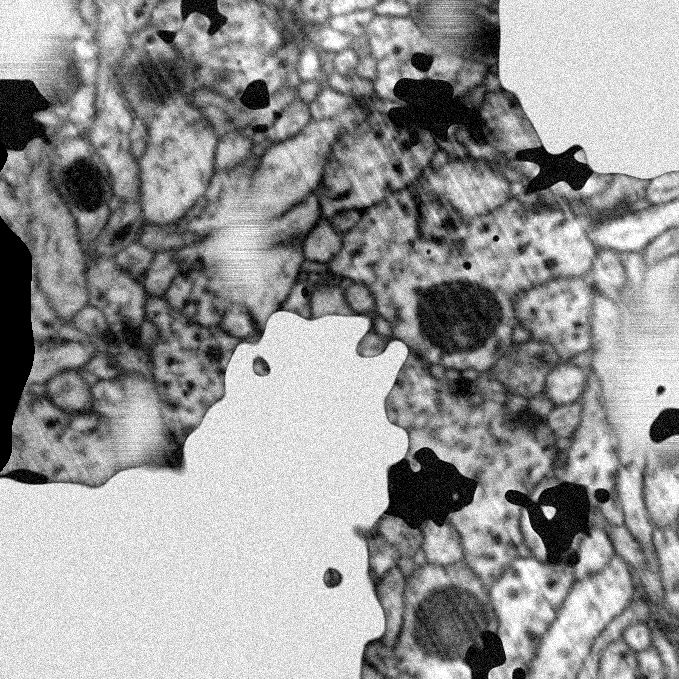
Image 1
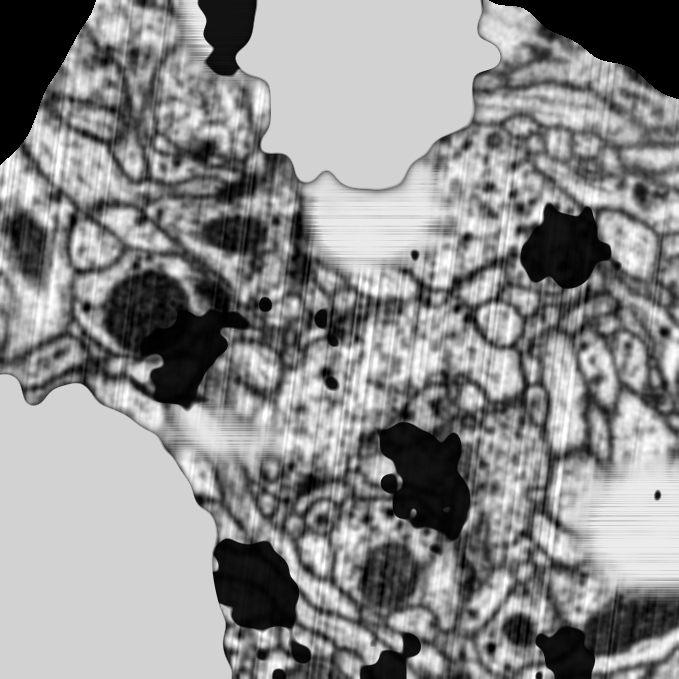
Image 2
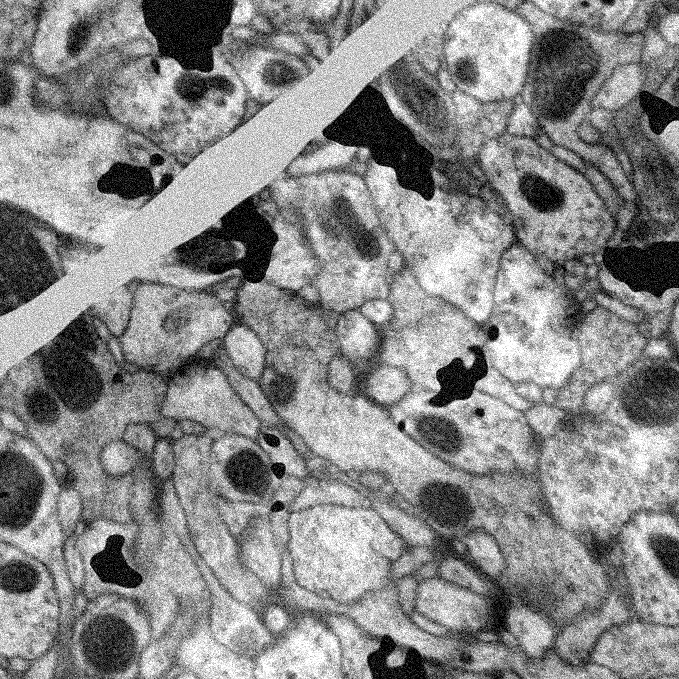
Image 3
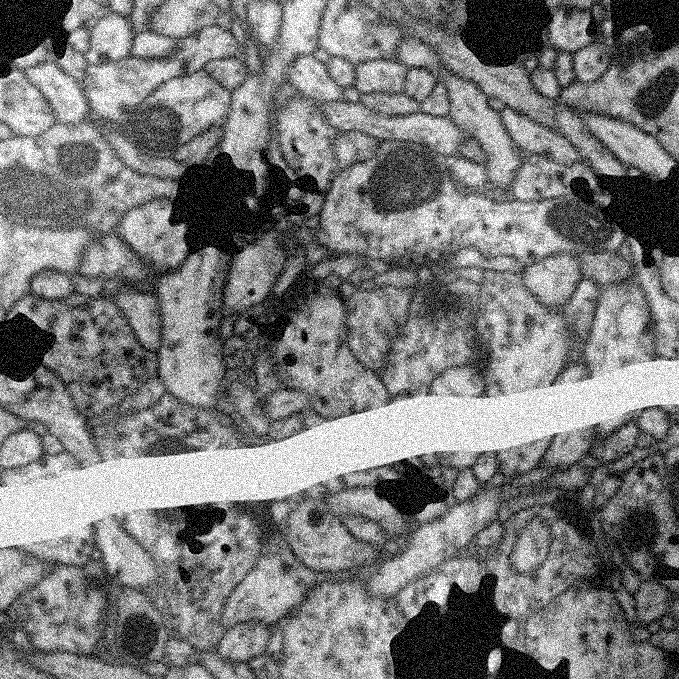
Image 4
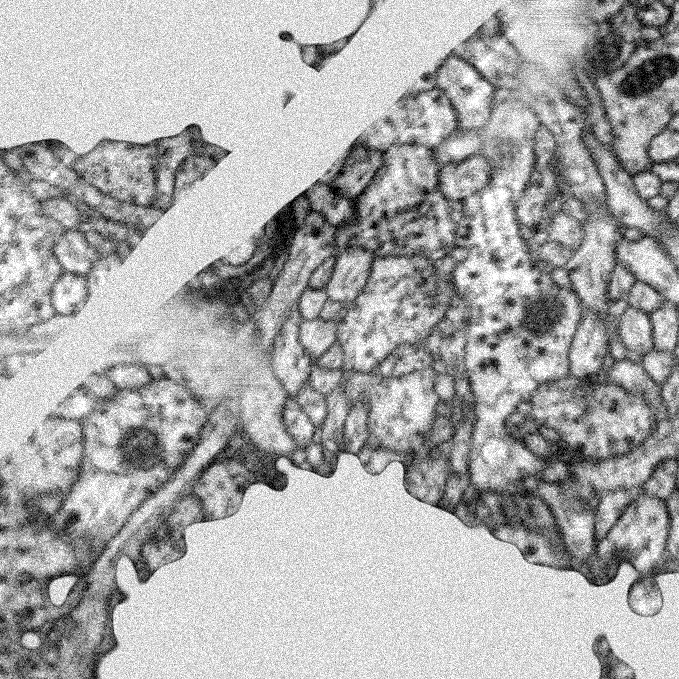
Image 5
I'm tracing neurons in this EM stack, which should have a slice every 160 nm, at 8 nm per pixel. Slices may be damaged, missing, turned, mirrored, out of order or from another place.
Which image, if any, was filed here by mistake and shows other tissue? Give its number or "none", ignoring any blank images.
3

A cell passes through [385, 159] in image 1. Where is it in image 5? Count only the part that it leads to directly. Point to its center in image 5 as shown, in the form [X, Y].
[459, 181]

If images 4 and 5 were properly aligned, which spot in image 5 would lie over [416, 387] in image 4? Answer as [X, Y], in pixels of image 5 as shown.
[350, 328]

